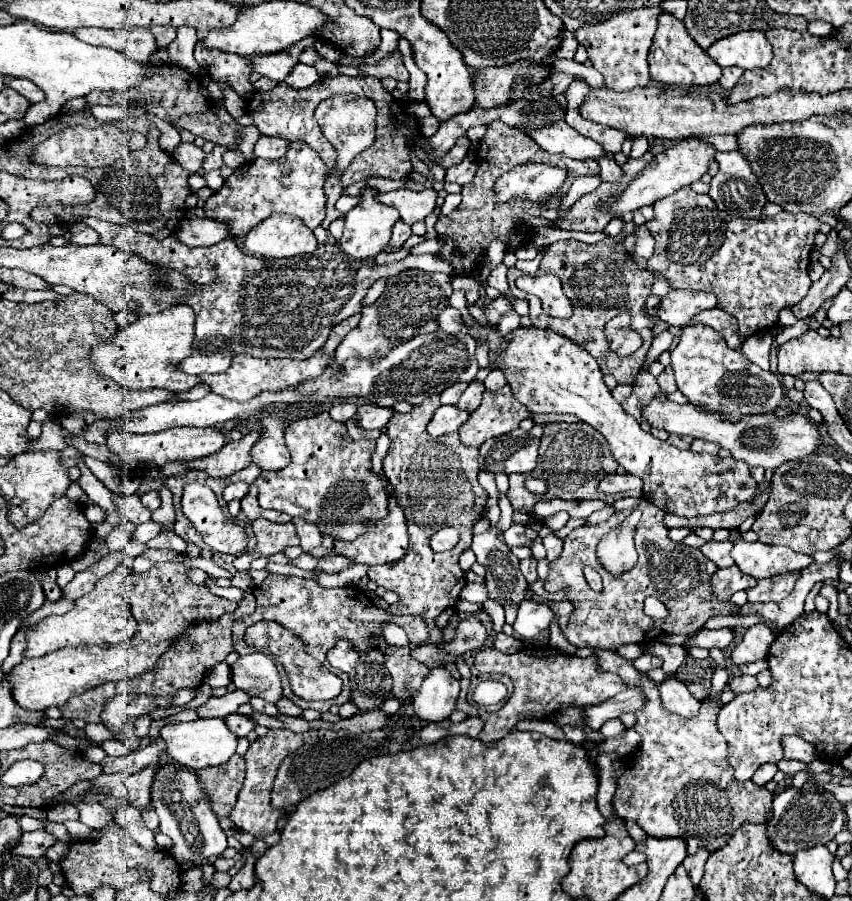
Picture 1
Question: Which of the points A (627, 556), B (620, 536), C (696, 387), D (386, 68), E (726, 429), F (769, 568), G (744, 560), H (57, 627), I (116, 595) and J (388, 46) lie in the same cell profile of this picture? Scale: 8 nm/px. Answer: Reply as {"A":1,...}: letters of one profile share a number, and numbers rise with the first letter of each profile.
{"A":1,"B":1,"C":2,"D":3,"E":4,"F":5,"G":5,"H":6,"I":6,"J":7}

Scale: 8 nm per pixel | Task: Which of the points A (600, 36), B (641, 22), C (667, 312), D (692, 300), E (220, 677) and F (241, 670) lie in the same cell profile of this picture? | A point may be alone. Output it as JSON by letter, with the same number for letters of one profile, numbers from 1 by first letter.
{"A":1,"B":1,"C":2,"D":2,"E":3,"F":4}

